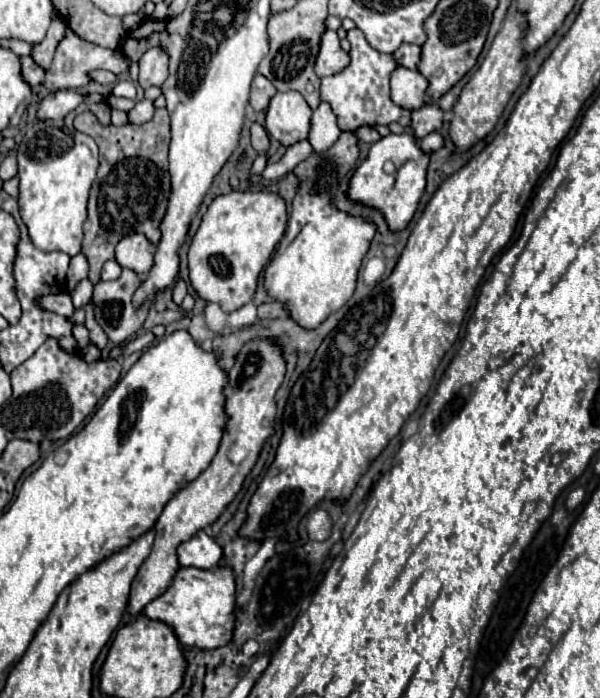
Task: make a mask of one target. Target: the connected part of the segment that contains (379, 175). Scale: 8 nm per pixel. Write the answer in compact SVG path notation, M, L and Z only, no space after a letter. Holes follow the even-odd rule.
M411 132L389 134L369 146L367 158L355 168L355 172L349 180L347 196L349 196L349 200L361 202L369 208L377 208L383 214L391 232L403 230L411 222L411 218L419 206L419 198L425 190L423 178L427 172L427 164L429 164L429 156L417 146L415 138L411 138ZM387 160L391 160L395 164L393 174L383 172L383 164Z

